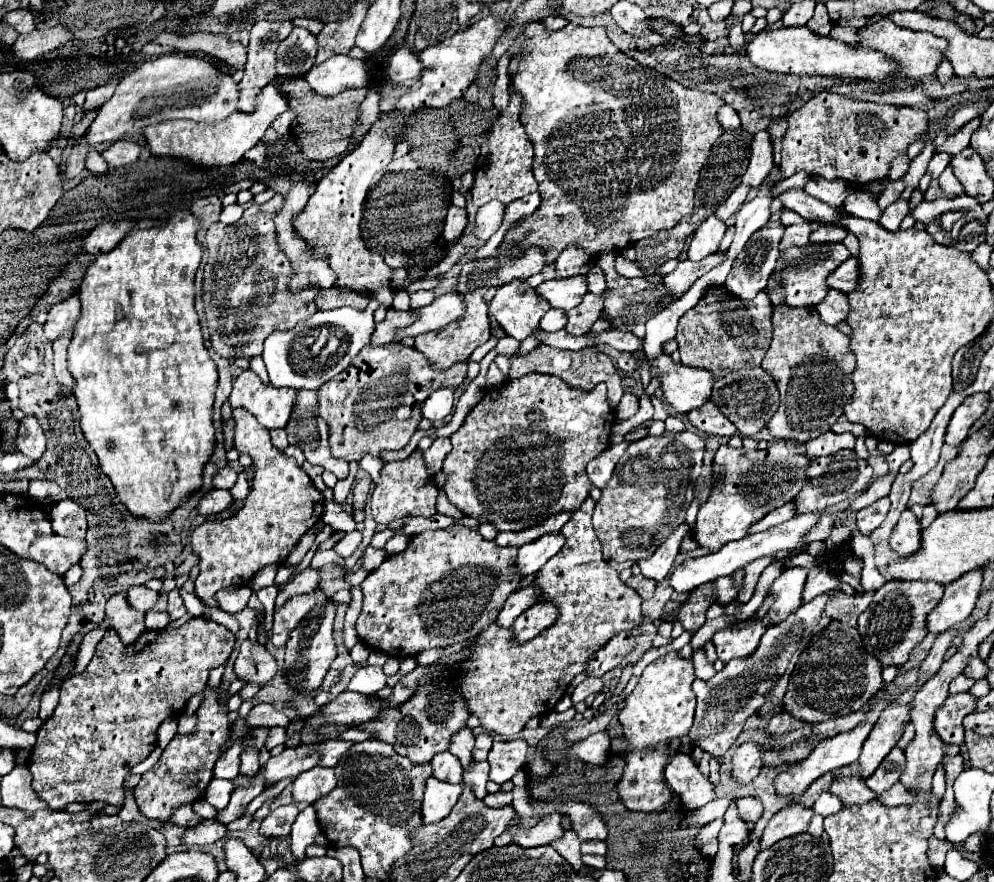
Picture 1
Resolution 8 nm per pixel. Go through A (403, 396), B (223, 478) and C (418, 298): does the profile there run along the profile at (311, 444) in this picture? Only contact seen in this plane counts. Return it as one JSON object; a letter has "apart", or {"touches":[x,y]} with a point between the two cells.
{"A":{"touches":[328,431]},"B":"apart","C":"apart"}

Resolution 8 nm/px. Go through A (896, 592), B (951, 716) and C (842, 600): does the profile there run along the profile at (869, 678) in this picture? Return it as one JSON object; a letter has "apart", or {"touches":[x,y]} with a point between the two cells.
{"A":{"touches":[865,647]},"B":"apart","C":{"touches":[844,622]}}

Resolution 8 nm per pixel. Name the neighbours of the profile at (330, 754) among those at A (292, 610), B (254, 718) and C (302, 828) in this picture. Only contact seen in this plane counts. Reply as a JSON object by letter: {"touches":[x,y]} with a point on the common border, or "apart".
{"A":"apart","B":"apart","C":"apart"}

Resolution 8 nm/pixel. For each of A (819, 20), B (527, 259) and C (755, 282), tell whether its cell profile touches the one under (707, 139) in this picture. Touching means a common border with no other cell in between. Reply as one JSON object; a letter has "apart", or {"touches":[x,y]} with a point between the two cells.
{"A":"apart","B":{"touches":[542,252]},"C":"apart"}

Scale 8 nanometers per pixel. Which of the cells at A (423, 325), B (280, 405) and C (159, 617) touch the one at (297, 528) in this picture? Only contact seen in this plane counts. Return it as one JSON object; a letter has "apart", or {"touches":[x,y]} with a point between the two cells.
{"A":"apart","B":{"touches":[253,416]},"C":"apart"}

